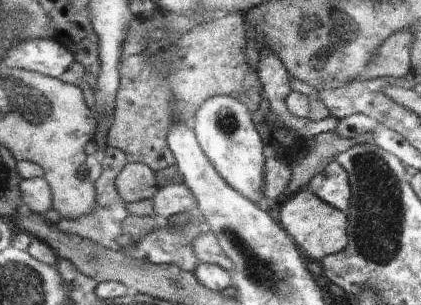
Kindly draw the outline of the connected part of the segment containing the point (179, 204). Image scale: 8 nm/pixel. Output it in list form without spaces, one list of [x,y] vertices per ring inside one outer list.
[[[173,183],[166,187],[159,187],[158,193],[152,197],[152,205],[156,211],[156,218],[163,222],[178,213],[194,212],[197,201],[186,183]]]

